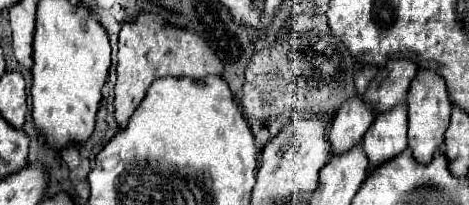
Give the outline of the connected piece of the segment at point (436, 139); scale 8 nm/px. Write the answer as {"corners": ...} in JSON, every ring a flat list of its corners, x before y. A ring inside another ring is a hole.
{"corners":[[417,71,409,95,407,95,407,107,409,107,409,147,413,149,413,155,419,163,429,163,435,149,443,145,443,135,449,127,449,115,451,115,451,99,447,95,445,79,441,75,435,75,433,71]]}

